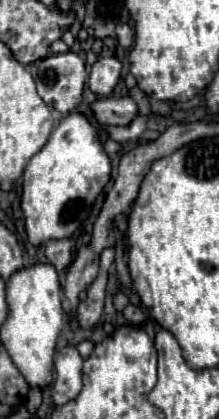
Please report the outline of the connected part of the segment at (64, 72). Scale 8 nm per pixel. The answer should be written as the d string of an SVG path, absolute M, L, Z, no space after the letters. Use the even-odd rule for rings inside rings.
M75 52L51 54L37 66L37 92L49 108L69 114L81 102L85 78L85 62Z

